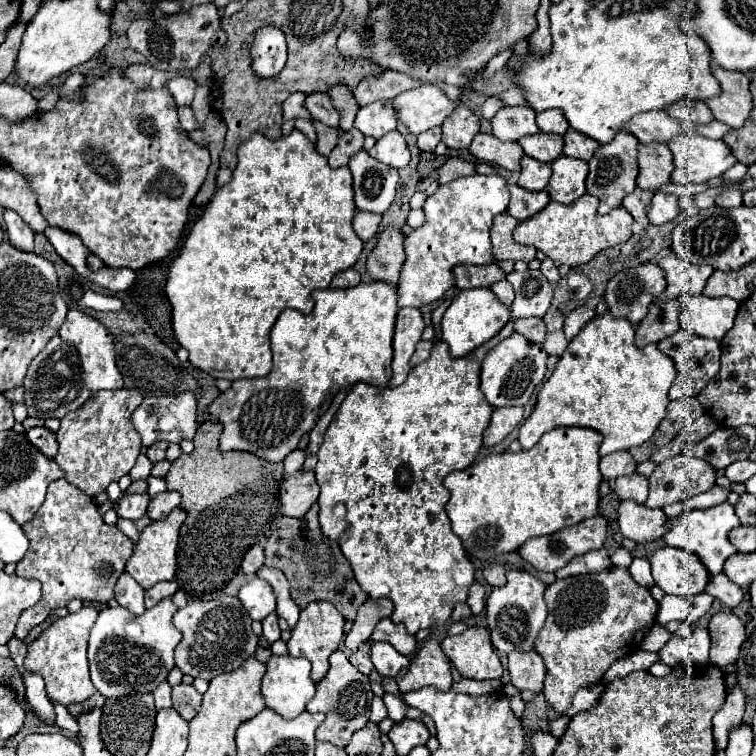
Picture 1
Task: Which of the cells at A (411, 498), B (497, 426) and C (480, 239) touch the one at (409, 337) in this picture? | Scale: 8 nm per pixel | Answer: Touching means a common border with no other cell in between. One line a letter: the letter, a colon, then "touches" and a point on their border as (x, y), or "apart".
A: touches (403, 381)
B: apart
C: touches (410, 306)

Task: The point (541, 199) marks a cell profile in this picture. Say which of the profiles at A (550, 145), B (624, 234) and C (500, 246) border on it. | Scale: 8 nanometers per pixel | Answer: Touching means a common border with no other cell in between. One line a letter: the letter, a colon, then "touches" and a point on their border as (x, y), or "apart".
A: apart
B: touches (536, 212)
C: touches (512, 216)

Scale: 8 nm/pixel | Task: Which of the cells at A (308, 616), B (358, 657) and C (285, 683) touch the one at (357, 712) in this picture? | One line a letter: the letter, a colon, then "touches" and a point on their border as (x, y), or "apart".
A: touches (328, 666)
B: touches (356, 668)
C: touches (312, 696)

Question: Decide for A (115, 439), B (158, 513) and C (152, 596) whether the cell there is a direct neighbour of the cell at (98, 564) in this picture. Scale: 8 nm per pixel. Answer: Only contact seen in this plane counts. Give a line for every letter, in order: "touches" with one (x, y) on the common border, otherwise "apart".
A: touches (77, 487)
B: apart
C: apart

